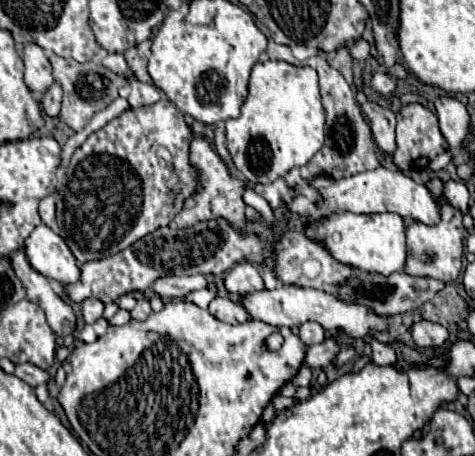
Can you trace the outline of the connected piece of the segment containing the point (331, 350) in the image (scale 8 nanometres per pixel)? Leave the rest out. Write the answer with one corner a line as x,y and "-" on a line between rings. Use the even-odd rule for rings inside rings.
326,339
320,345
308,347
306,357
304,357
304,365
310,367
310,369
312,367
324,367
324,365
328,365
336,357
336,353
338,353
336,339

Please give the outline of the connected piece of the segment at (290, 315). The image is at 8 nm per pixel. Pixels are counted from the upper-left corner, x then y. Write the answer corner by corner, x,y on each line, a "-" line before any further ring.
278,285
274,291
256,291
242,297
244,309
252,319
264,321
274,327
300,327
304,321
316,321
324,327
324,331
344,331
352,339
364,339
372,331
388,331
388,319
372,313
372,309
364,309
364,305
340,301
336,295
320,289
304,289
304,287
286,287

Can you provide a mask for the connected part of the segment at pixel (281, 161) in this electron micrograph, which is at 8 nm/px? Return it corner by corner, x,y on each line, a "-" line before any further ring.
260,61
250,75
248,97
238,119
226,121
226,147
236,169
250,185
272,183
294,167
304,167
324,145
324,109
318,93
318,75
310,67
294,67
284,61

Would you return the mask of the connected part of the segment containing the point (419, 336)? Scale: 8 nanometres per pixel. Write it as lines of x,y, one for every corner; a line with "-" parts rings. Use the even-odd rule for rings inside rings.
420,321
414,323
410,329
414,343
422,349
442,349
448,343
448,331
442,325
430,323
430,321

